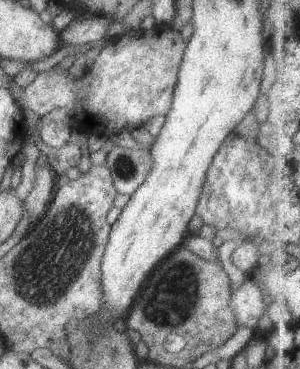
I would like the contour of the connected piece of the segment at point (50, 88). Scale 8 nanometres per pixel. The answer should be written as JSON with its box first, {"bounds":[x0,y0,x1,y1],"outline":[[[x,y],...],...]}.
{"bounds":[18,24,185,135],"outline":[[[154,24],[150,30],[146,29],[137,29],[131,32],[125,32],[119,35],[117,38],[109,40],[107,46],[103,46],[97,57],[94,58],[93,64],[88,68],[81,78],[76,80],[70,80],[67,76],[67,70],[60,72],[59,70],[52,67],[50,70],[39,72],[36,78],[29,84],[23,87],[23,93],[21,94],[21,101],[18,102],[19,108],[23,110],[23,113],[27,117],[42,118],[47,115],[50,111],[54,109],[66,109],[71,116],[71,130],[79,131],[82,134],[99,134],[99,135],[111,135],[116,131],[120,130],[129,131],[135,129],[136,127],[141,127],[145,122],[147,122],[152,117],[156,116],[165,116],[167,115],[168,108],[170,107],[171,96],[177,83],[177,74],[179,71],[179,66],[182,60],[182,55],[185,51],[185,44],[181,39],[180,34],[177,31],[174,31],[170,26],[161,26]]]}

